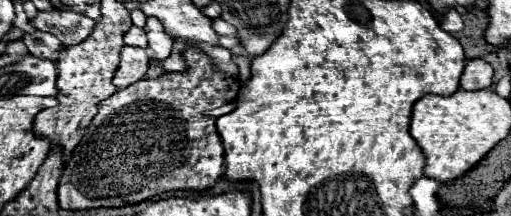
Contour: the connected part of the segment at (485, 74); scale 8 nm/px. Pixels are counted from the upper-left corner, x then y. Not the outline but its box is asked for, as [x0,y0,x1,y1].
[461,59,493,91]

